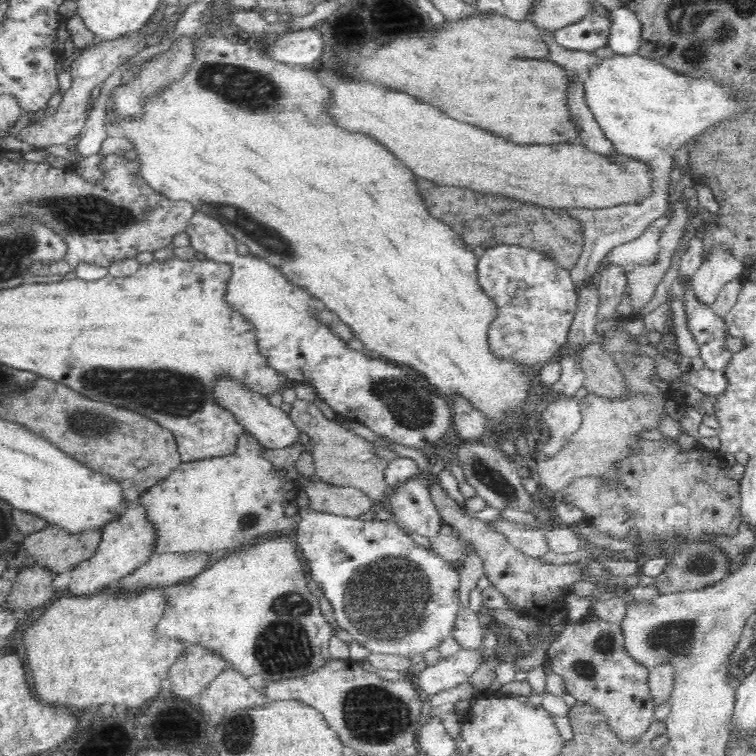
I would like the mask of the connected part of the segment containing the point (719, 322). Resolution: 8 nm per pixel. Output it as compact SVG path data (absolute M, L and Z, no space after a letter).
M678 274L678 281L684 287L683 304L686 314L688 315L687 326L692 333L694 340L701 350L701 358L705 364L712 370L725 370L732 358L734 352L730 352L726 346L727 338L730 337L727 331L725 318L720 317L713 310L710 304L704 304L698 300L691 283L692 276L683 276Z

